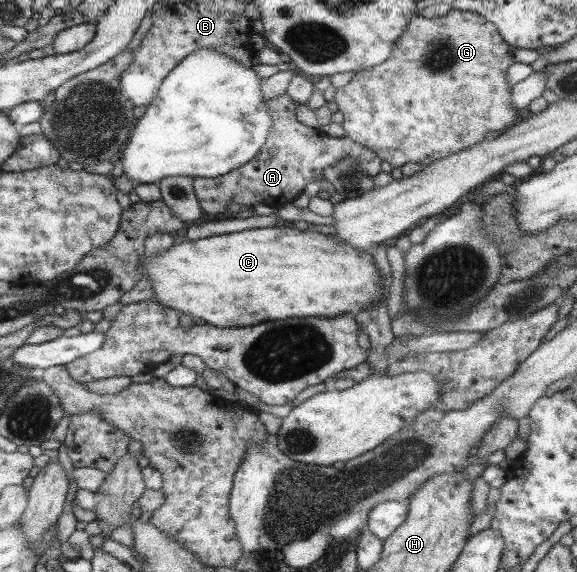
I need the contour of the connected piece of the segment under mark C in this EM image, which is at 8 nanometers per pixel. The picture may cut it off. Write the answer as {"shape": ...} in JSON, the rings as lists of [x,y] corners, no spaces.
{"shape":[[[284,223],[197,240],[182,237],[162,257],[145,258],[143,268],[143,276],[153,282],[154,298],[160,305],[201,318],[216,328],[250,328],[290,316],[332,319],[370,309],[383,296],[383,281],[370,252],[354,249],[334,235],[310,229],[300,230]]]}

